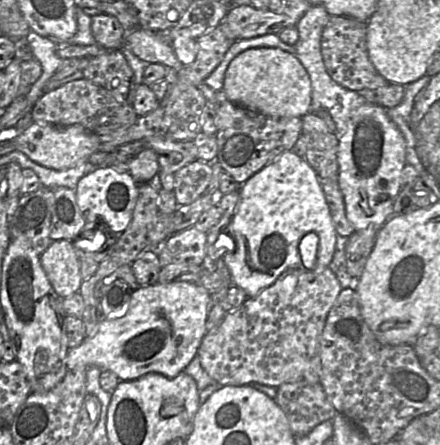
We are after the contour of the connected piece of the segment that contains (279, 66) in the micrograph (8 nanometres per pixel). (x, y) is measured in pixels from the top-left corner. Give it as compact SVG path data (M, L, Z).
M250 48L237 55L226 70L221 91L229 101L273 118L302 118L312 101L306 69L295 55L280 48Z

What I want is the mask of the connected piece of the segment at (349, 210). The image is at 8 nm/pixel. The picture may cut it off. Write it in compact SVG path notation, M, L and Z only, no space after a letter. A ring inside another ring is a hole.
M365 103L356 109L349 119L347 130L338 144L338 184L342 192L346 217L355 230L381 228L393 212L395 199L401 190L402 170L406 162L405 140L386 112L380 105Z

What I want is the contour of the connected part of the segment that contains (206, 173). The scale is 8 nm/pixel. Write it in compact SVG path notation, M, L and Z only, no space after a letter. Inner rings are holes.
M194 160L174 173L174 193L179 206L204 195L212 178L212 163Z

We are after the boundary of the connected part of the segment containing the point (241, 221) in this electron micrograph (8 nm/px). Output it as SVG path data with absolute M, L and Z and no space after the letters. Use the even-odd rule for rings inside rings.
M292 150L282 152L241 185L240 200L229 225L229 233L234 250L229 250L222 258L230 270L233 285L242 288L249 298L255 297L273 284L288 269L302 267L316 273L322 272L332 261L337 239L317 173L304 157L298 156ZM301 243L309 245L309 257L313 261L316 259L313 266L303 260L300 254Z

